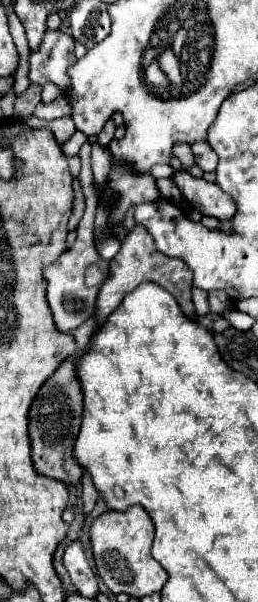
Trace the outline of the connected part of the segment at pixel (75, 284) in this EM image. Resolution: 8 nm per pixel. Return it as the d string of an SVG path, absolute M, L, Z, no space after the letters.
M85 142L81 146L79 158L81 158L81 172L79 172L79 184L85 196L85 214L77 226L77 240L73 244L73 248L69 248L55 264L47 266L43 270L43 276L47 280L47 302L51 306L55 324L61 332L71 332L77 326L81 326L93 312L95 312L95 300L97 300L97 292L99 286L95 288L87 288L85 286L85 270L87 266L95 264L103 270L103 274L107 274L109 270L109 262L105 262L97 250L95 250L95 240L93 240L93 220L95 220L95 208L97 208L97 190L95 190L95 182L93 182L93 174L91 174L91 166L89 166L89 154L91 154L91 142Z

